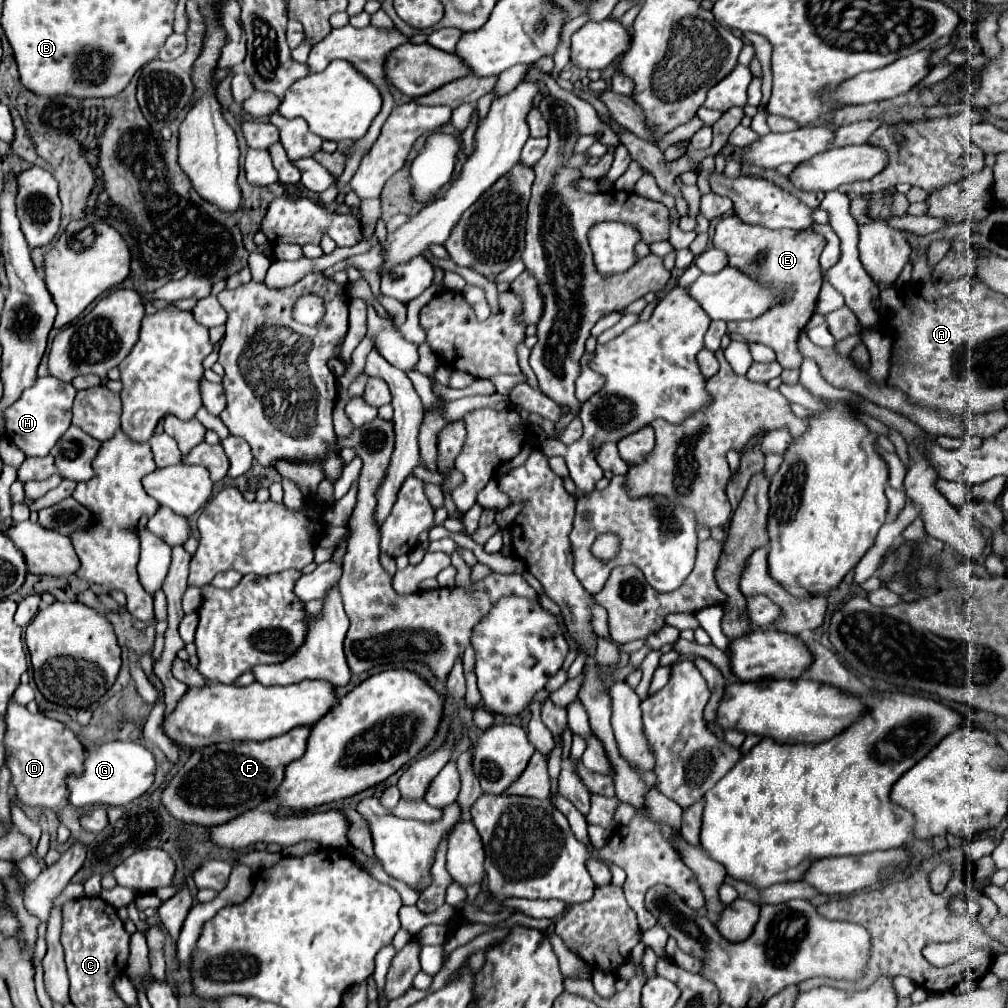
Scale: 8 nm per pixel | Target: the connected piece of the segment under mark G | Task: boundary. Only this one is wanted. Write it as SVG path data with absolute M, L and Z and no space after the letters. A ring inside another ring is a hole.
M106 742L100 746L88 746L84 750L84 772L68 774L68 804L74 808L84 806L126 806L134 798L142 796L154 782L156 762L148 748L136 742Z

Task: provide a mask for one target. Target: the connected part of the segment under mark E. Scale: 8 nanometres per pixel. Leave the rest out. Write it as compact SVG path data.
M736 214L724 216L716 224L716 234L712 238L714 246L728 254L728 266L738 268L752 280L764 284L774 292L784 292L786 288L792 290L790 300L772 306L762 316L748 320L748 322L728 322L728 334L736 334L746 342L760 342L770 346L782 368L800 368L802 354L798 352L798 336L816 312L816 300L822 284L822 272L818 258L826 244L824 236L814 232L812 228L806 230L770 230L760 224L744 224Z

